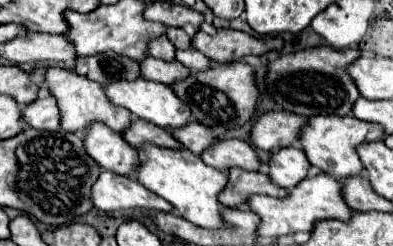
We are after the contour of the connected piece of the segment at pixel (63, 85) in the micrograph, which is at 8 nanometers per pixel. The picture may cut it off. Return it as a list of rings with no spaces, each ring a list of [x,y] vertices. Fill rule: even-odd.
[[[48,68],[46,74],[44,74],[44,82],[50,90],[50,94],[56,98],[56,104],[60,108],[60,128],[64,132],[78,132],[78,130],[84,130],[88,124],[92,122],[102,122],[106,124],[108,128],[120,132],[120,130],[126,130],[128,124],[130,124],[130,112],[120,108],[120,106],[114,106],[100,84],[88,80],[86,76],[80,76],[76,72],[70,72],[70,70],[60,70],[60,68]]]

